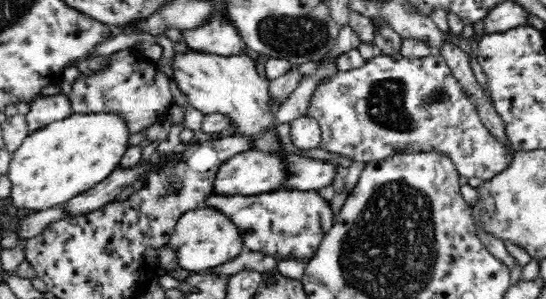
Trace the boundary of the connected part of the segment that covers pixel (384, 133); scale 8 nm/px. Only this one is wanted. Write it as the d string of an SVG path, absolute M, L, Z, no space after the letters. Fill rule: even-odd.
M435 51L422 58L407 58L400 52L386 55L377 52L365 65L357 69L338 71L333 77L327 77L309 101L307 115L317 120L322 131L320 148L335 155L343 155L353 161L381 161L397 153L444 153L457 168L461 177L475 177L483 181L490 180L512 162L515 149L504 145L492 136L477 114L475 102L469 98L461 82L453 78L451 68L445 58Z

